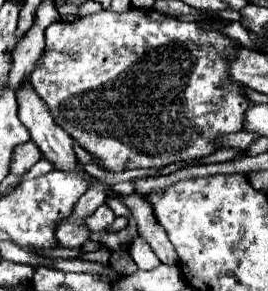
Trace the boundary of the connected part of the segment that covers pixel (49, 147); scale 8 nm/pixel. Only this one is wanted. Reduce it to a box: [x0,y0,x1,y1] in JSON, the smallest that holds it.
[18,79,86,175]

